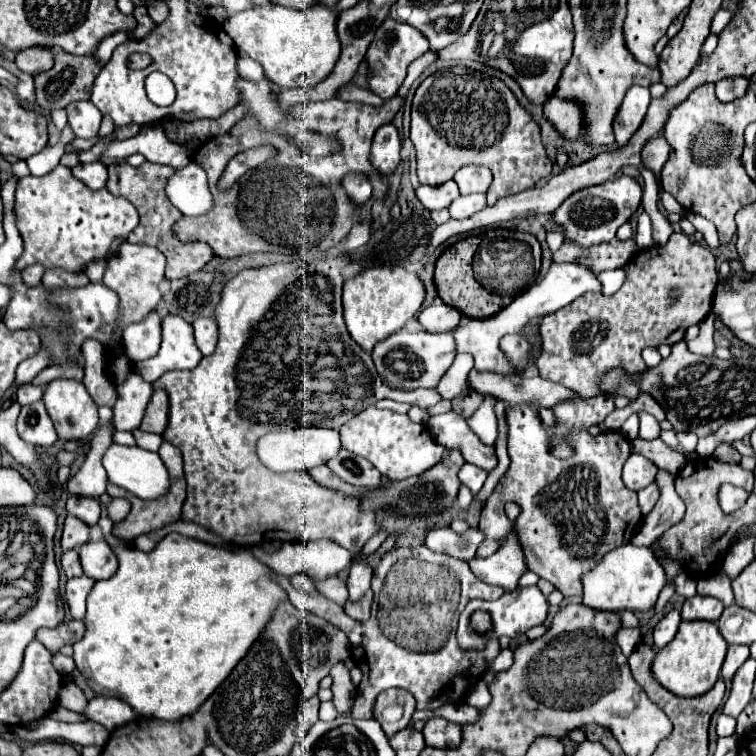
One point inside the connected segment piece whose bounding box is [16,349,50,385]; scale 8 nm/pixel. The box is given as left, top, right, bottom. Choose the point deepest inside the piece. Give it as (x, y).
(27, 371)

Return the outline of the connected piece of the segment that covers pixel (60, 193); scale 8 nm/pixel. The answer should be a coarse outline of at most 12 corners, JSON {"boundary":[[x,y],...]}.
{"boundary":[[58,165],[22,177],[28,265],[80,273],[138,225],[136,207]]}

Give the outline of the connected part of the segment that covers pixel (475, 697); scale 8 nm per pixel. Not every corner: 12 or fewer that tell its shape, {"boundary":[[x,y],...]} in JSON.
{"boundary":[[484,681],[468,691],[468,705],[484,709],[492,693]]}

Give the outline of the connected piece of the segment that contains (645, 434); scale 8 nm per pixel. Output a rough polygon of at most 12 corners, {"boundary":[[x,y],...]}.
{"boundary":[[640,415],[640,433],[644,441],[660,437],[660,423],[648,415]]}

